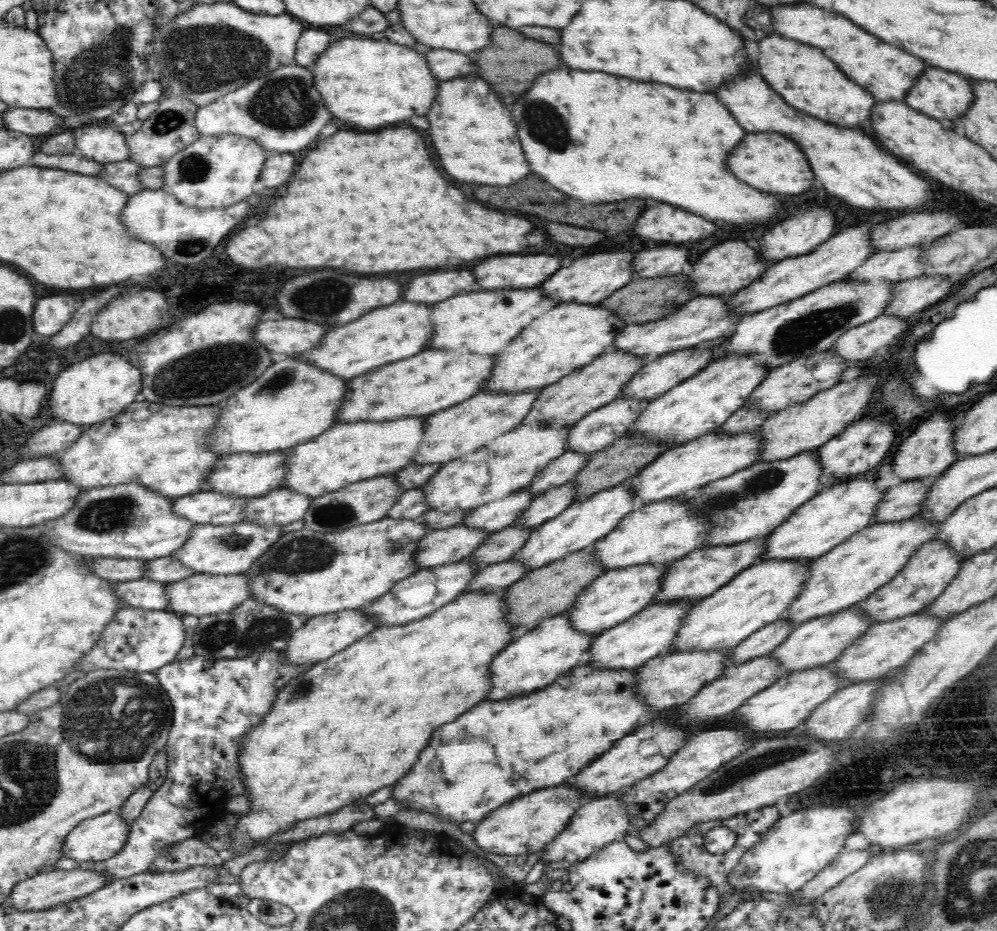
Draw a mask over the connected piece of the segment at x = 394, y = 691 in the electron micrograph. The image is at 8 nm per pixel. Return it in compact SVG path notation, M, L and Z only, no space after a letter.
M462 593L456 600L453 600L450 604L445 604L423 619L399 627L375 628L360 640L352 643L348 648L314 664L312 669L292 678L280 690L276 701L269 709L268 715L264 716L258 724L250 726L251 728L241 739L238 756L236 756L236 766L238 767L238 773L242 776L240 781L244 782L242 785L246 786L244 794L248 798L247 802L250 802L250 812L247 811L240 816L234 830L226 838L226 840L232 841L234 848L222 848L222 850L216 851L216 855L224 862L234 860L234 858L240 856L242 850L252 850L256 846L274 842L273 838L277 834L294 828L298 822L304 822L304 820L310 820L310 818L320 818L320 816L326 816L326 814L330 816L332 812L344 808L344 806L352 806L354 802L360 803L358 802L360 798L366 798L366 796L374 794L376 790L380 790L384 786L394 786L412 768L412 764L418 760L418 754L428 746L428 740L430 740L432 732L438 726L456 720L456 716L468 712L478 702L484 701L484 696L488 692L488 670L486 670L486 666L492 662L496 652L500 652L500 648L504 648L510 640L510 637L508 637L510 629L508 629L508 625L502 623L502 614L504 614L504 611L502 611L502 594Z

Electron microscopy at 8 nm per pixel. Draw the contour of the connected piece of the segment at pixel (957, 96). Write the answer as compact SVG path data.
M928 68L906 98L914 110L940 122L962 118L974 100L976 94L968 80L936 68Z

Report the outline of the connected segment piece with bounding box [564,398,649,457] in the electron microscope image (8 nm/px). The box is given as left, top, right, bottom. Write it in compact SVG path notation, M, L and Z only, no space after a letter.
M614 399L606 406L589 412L580 422L577 422L566 434L564 452L570 451L585 457L608 448L617 438L624 437L628 426L634 418L648 406L648 401L630 401L630 399Z

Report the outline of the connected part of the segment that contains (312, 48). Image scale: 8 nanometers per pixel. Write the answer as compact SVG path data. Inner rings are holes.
M313 26L306 28L302 33L301 39L298 43L297 57L295 62L301 64L302 66L312 67L320 58L323 52L326 52L332 41L336 38L326 31L324 27L314 29Z

